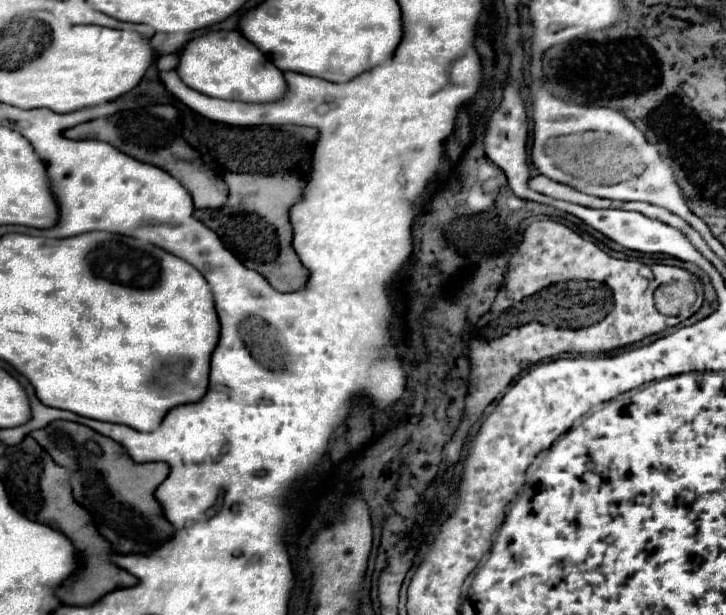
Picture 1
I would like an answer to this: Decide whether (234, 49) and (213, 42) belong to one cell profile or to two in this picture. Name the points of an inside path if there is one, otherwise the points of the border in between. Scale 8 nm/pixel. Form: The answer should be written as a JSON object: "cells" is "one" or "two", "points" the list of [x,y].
{"cells":"one","points":[[233,45]]}

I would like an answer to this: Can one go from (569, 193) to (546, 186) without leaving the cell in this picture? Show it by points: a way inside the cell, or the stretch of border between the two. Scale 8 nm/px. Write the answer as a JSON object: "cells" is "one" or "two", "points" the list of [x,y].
{"cells":"one","points":[[558,190]]}

